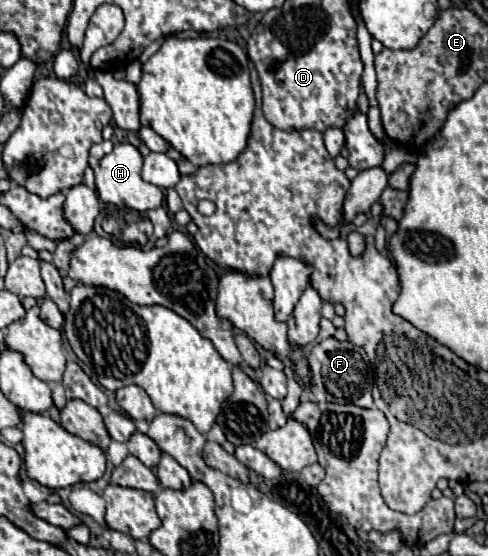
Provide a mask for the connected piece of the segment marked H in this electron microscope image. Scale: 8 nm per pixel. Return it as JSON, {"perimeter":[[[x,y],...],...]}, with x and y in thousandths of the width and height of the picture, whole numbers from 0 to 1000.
{"perimeter":[[[268,257],[236,261],[236,268],[223,279],[215,279],[203,290],[203,297],[191,304],[195,308],[195,333],[199,333],[199,347],[203,347],[207,362],[232,365],[240,372],[256,369],[256,372],[277,376],[285,383],[330,372],[334,369],[334,344],[289,322],[289,300],[293,300],[293,282]]]}

